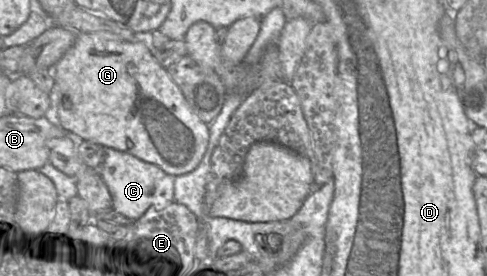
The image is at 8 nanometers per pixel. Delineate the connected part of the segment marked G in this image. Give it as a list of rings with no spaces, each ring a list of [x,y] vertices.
[[[77,33],[73,46],[62,56],[53,67],[54,87],[49,93],[57,110],[57,124],[67,135],[76,139],[86,140],[101,145],[104,148],[112,148],[135,156],[136,158],[160,167],[165,173],[177,177],[193,171],[201,162],[209,141],[209,125],[204,123],[190,108],[182,91],[153,57],[152,48],[146,37],[135,41],[126,41],[118,36],[105,33]]]

